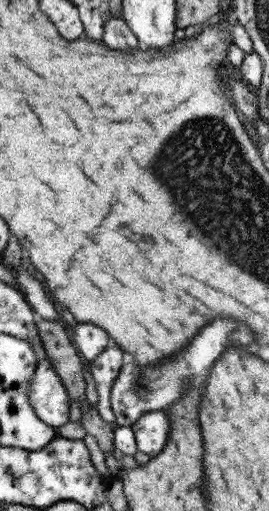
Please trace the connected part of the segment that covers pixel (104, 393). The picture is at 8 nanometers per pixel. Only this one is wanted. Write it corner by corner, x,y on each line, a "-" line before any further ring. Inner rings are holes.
111,342
93,361
88,363
94,382
97,384
98,402
96,409
107,423
115,423
116,417
110,404
110,389
119,375
124,362
124,351

